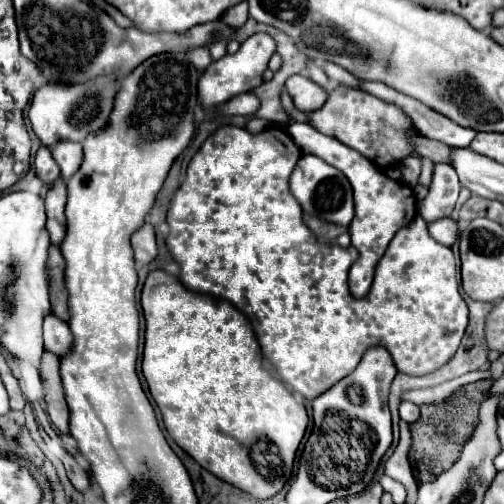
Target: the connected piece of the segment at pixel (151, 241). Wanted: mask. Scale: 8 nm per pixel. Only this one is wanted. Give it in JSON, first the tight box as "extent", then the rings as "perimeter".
{"extent":[131,222,157,264],"perimeter":[[[149,222],[143,224],[141,230],[137,230],[131,238],[135,260],[139,264],[149,264],[157,256],[157,242],[155,242],[155,232]]]}

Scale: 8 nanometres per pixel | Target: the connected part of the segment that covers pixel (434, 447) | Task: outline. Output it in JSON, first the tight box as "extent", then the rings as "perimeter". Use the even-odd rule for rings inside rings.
{"extent":[409,378,495,484],"perimeter":[[[489,378],[489,380],[479,380],[475,384],[467,384],[453,394],[453,400],[441,402],[437,406],[421,408],[421,418],[411,424],[413,444],[409,450],[411,466],[417,472],[417,484],[423,484],[425,476],[429,476],[429,480],[433,480],[435,472],[447,470],[459,458],[463,444],[467,442],[467,436],[473,434],[475,426],[479,424],[479,406],[489,396],[493,382],[495,380]],[[453,422],[455,422],[455,430],[453,430]],[[441,452],[443,452],[443,456],[441,456]]]}

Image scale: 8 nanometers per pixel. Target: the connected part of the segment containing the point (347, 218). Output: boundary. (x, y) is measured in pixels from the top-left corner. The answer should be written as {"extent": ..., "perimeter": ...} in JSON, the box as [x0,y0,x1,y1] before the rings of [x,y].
{"extent":[291,154,355,226],"perimeter":[[[311,154],[301,156],[301,160],[291,176],[291,192],[299,200],[303,212],[317,214],[319,218],[325,218],[327,222],[333,222],[339,226],[349,226],[355,216],[353,190],[351,190],[349,180],[337,168],[329,166],[327,162],[323,162],[317,156],[311,156]]]}

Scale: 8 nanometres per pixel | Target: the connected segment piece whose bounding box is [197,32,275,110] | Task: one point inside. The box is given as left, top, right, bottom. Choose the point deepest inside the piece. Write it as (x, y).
(234, 74)

